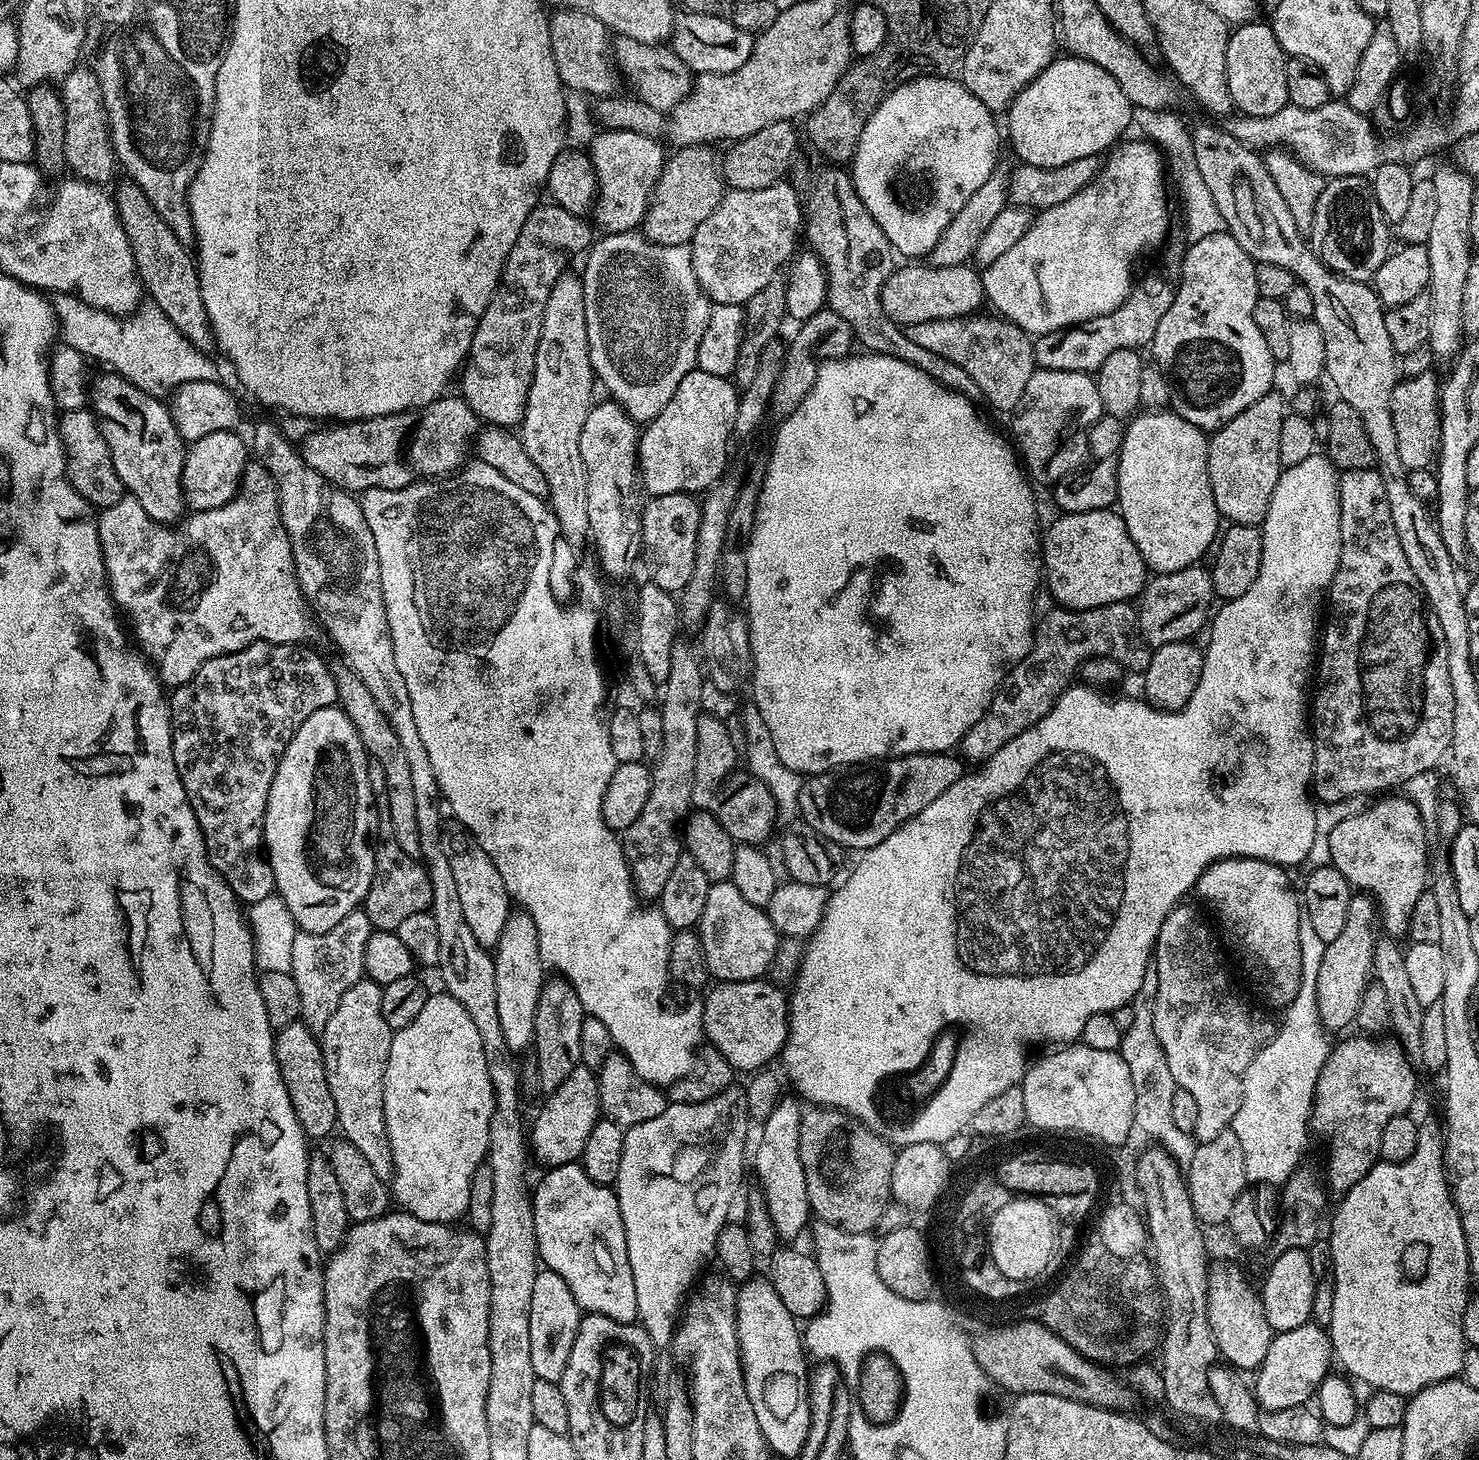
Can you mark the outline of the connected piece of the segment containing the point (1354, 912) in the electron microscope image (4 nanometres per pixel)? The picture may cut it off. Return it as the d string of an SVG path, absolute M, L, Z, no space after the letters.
M1367 894L1357 895L1350 902L1350 910L1346 910L1346 923L1342 925L1338 938L1334 938L1334 942L1324 946L1322 966L1318 966L1316 997L1320 1021L1329 1030L1344 1028L1356 1019L1358 1002L1364 991L1368 989L1370 977L1373 975L1372 963L1378 939L1376 928L1378 932L1376 901Z

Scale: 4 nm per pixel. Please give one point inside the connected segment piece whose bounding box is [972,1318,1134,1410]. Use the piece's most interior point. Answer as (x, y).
(1025, 1357)

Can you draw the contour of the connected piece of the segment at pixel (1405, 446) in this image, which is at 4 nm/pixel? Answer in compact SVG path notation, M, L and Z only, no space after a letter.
M1432 372L1410 376L1401 379L1392 391L1392 421L1394 434L1398 434L1398 458L1402 458L1402 466L1409 470L1429 467L1440 450L1440 389L1442 384L1434 377Z

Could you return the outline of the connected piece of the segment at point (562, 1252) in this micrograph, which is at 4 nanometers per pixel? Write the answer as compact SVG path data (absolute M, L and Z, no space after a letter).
M579 1163L574 1164L558 1164L547 1169L548 1172L540 1180L540 1185L531 1193L532 1202L532 1221L534 1222L534 1230L536 1231L536 1251L539 1259L542 1261L543 1267L549 1272L558 1274L558 1278L562 1278L562 1282L566 1282L566 1286L570 1286L570 1294L574 1294L574 1302L578 1302L578 1306L585 1313L594 1316L605 1316L606 1318L614 1318L618 1322L633 1323L638 1317L638 1290L634 1286L634 1274L630 1270L630 1262L628 1261L628 1251L626 1250L626 1229L622 1222L622 1214L618 1206L618 1198L615 1191L609 1185L599 1184L591 1180L586 1174L586 1170Z

